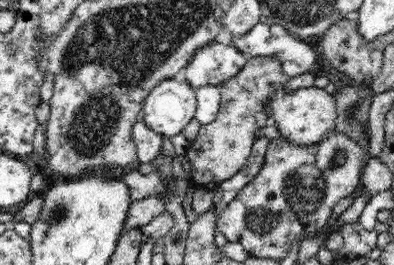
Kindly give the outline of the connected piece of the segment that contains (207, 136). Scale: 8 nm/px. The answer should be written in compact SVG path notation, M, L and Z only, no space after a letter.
M276 55L257 56L246 61L237 75L220 86L222 99L217 118L201 126L199 135L185 153L192 166L190 181L193 186L212 190L243 169L251 156L255 133L266 127L270 117L266 113L267 101L275 91L285 87L288 79L289 75L283 72L281 60Z

